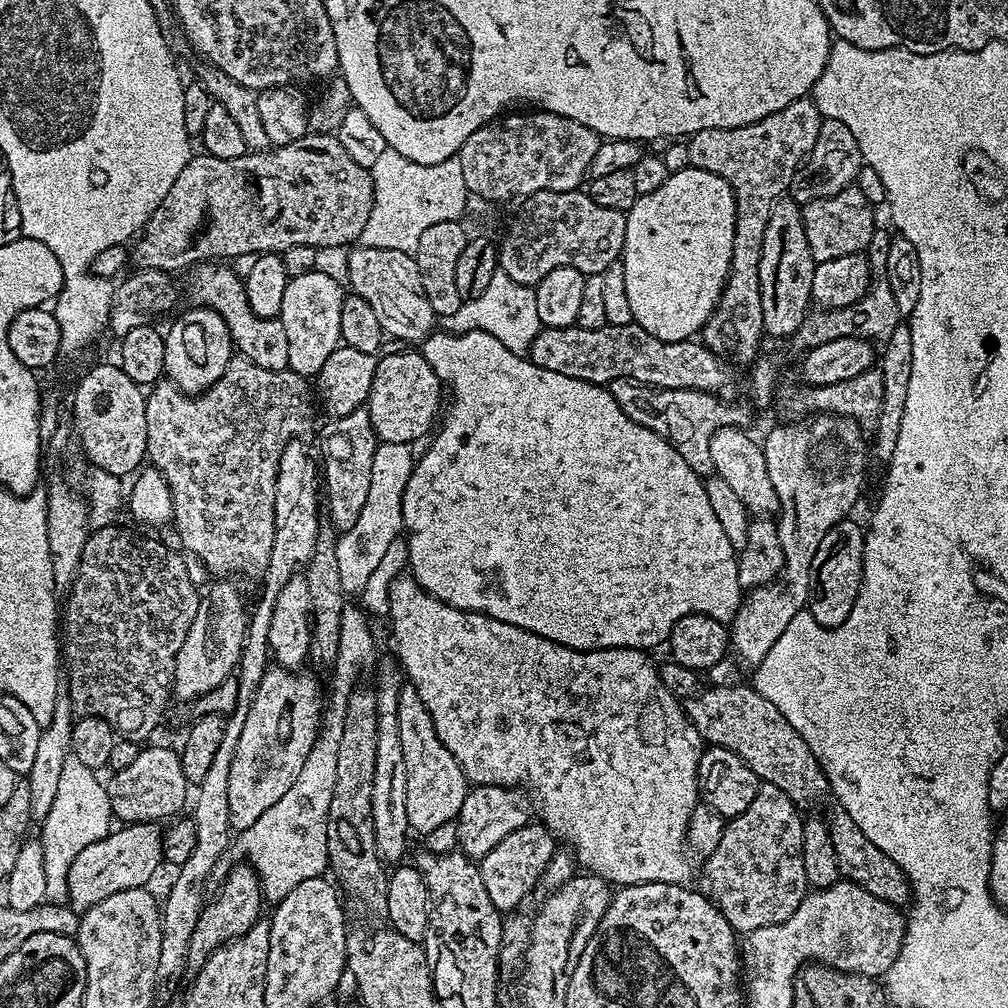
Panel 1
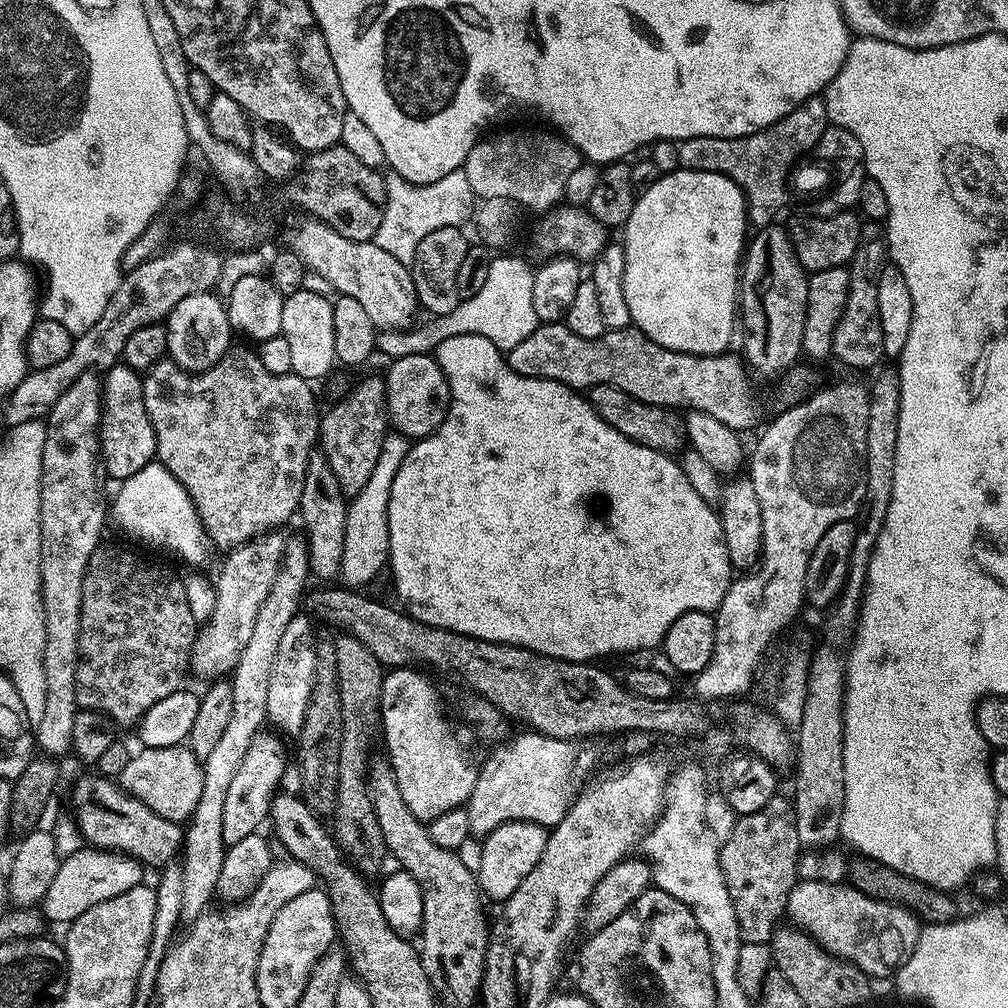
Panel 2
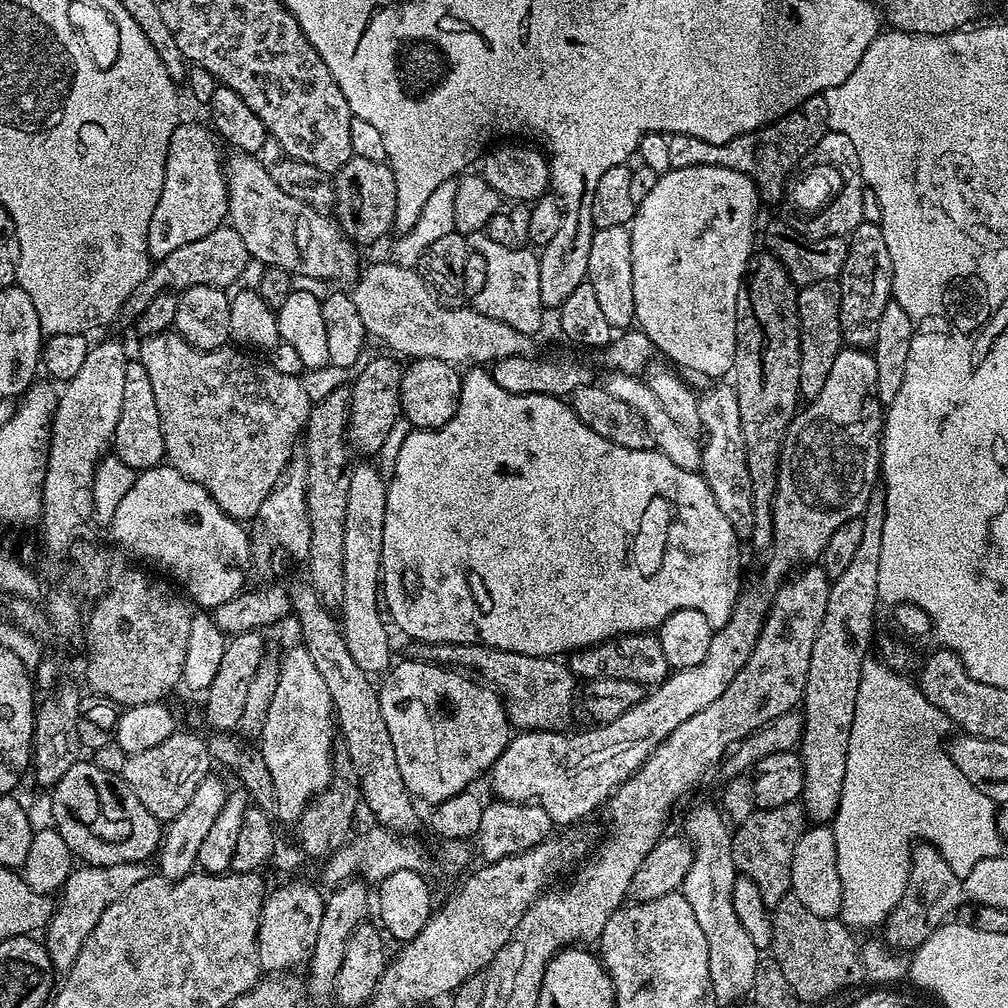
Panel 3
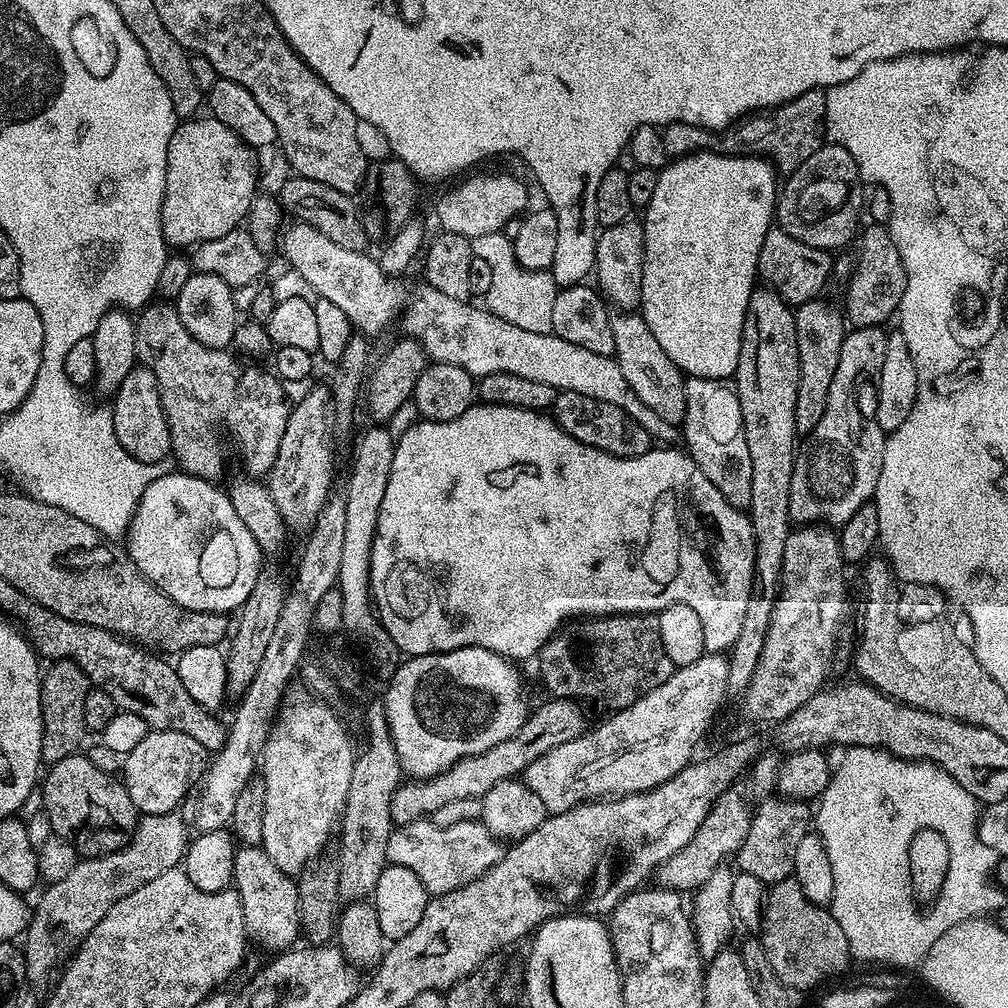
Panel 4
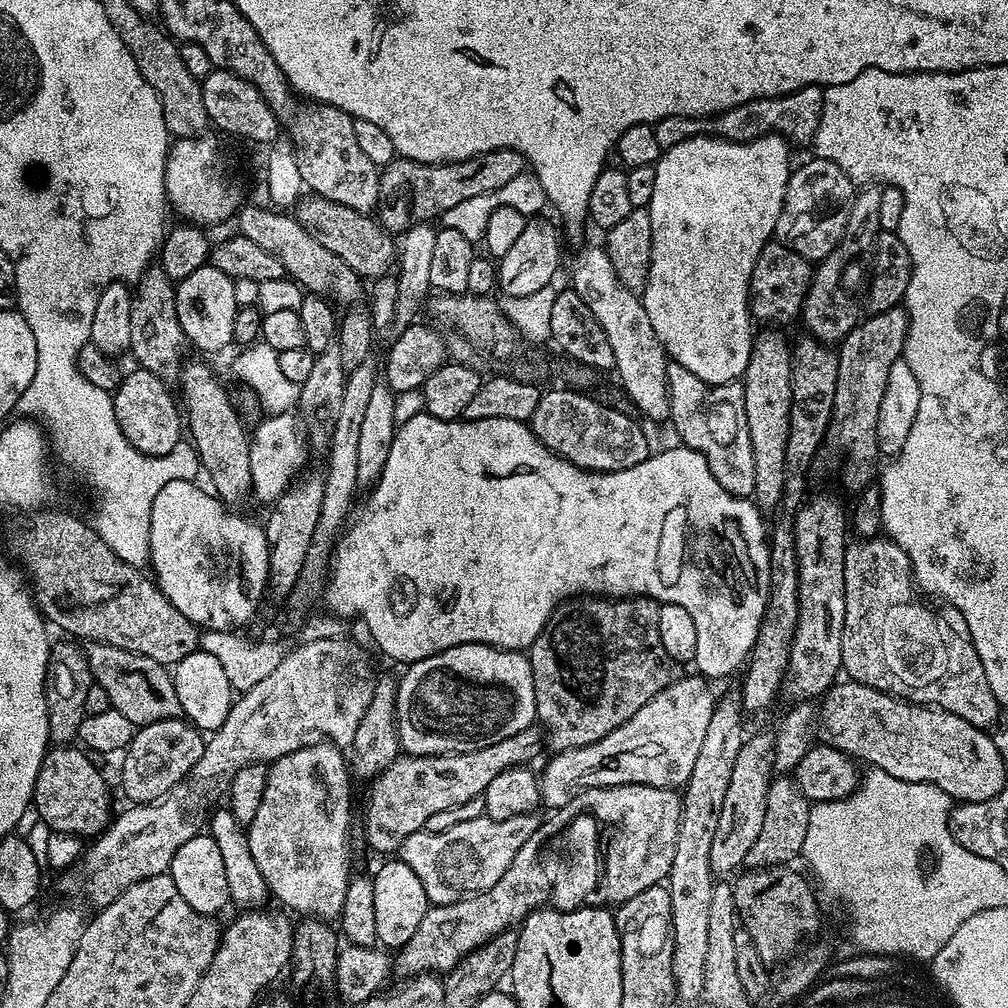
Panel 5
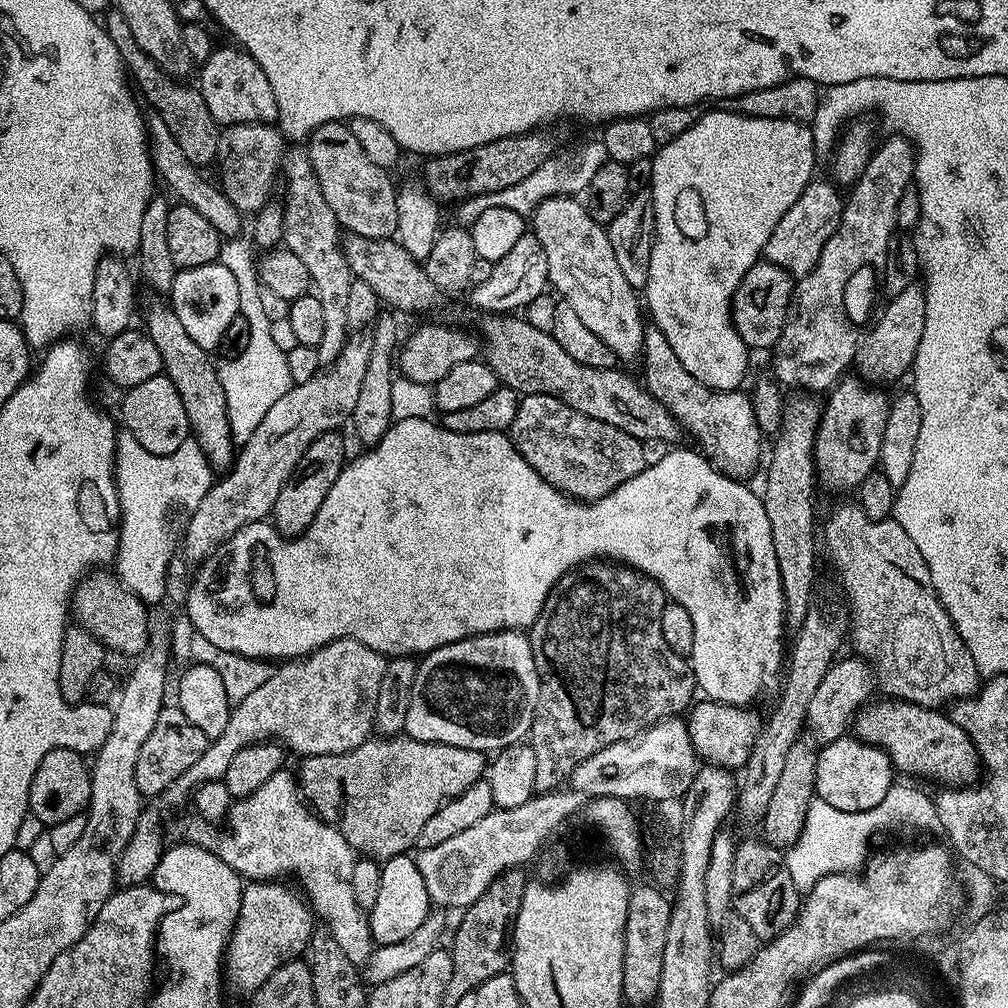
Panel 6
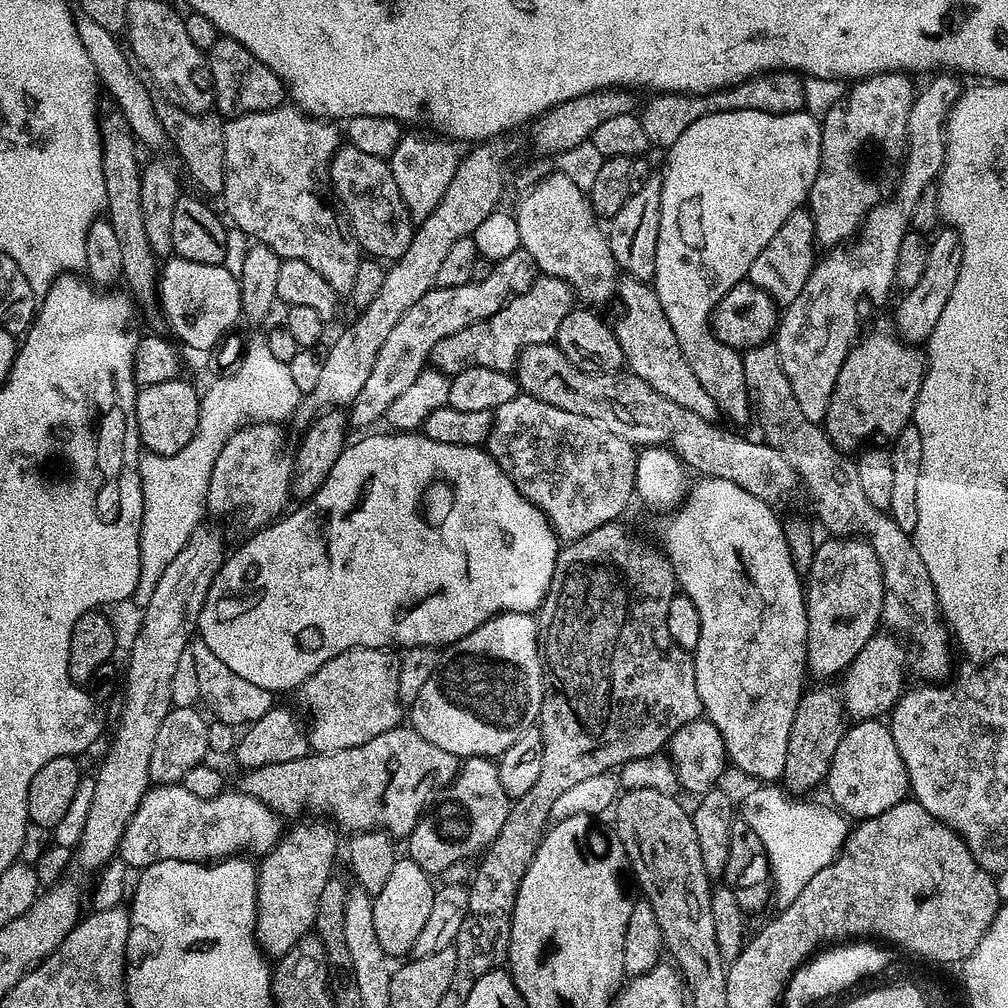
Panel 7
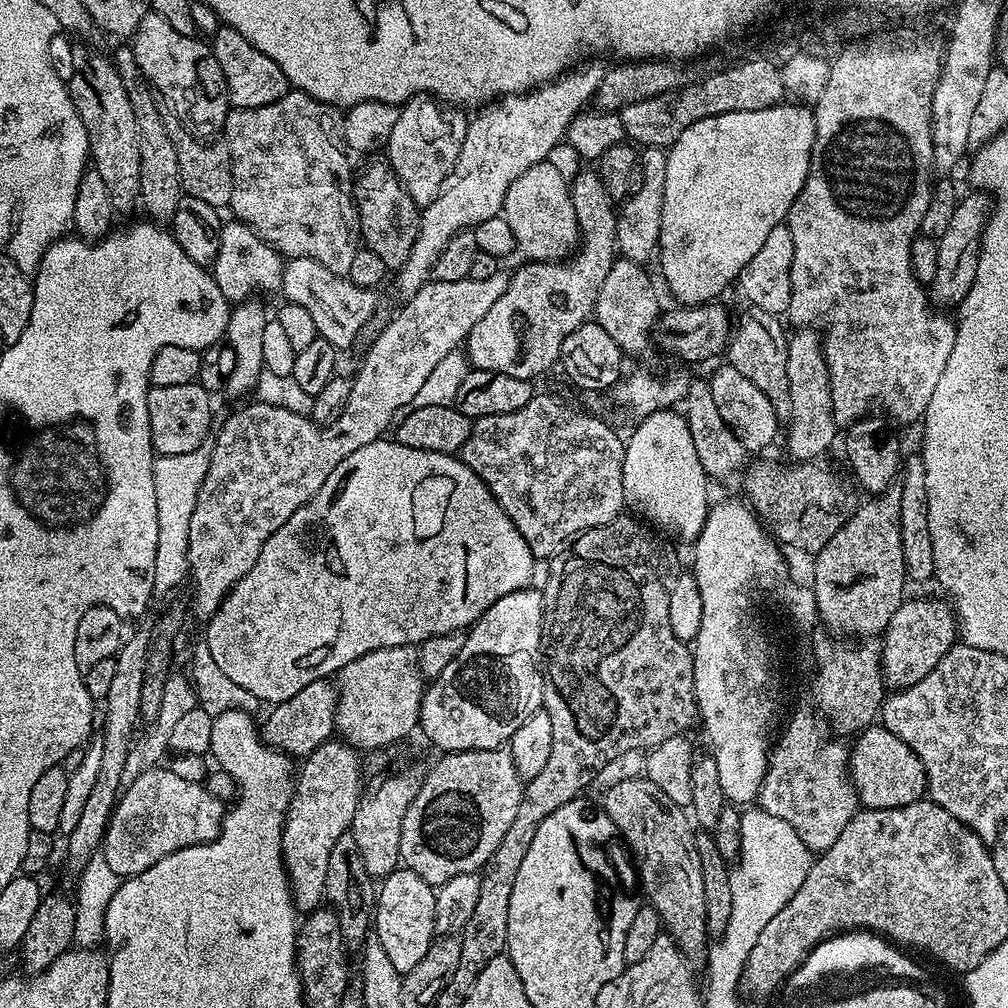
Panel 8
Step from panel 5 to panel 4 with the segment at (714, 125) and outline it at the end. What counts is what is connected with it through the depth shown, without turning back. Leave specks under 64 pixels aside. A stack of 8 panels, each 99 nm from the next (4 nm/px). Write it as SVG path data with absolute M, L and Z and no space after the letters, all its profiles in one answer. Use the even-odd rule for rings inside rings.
M815 88L806 94L802 94L793 100L785 100L777 108L761 111L759 114L749 115L735 124L729 124L723 130L705 130L702 126L694 126L686 122L674 122L663 125L662 146L666 146L666 154L669 158L679 158L681 156L692 156L695 152L717 152L723 156L758 156L771 162L777 173L791 174L795 168L802 166L814 150L818 150L820 145L826 140L826 98L821 89Z

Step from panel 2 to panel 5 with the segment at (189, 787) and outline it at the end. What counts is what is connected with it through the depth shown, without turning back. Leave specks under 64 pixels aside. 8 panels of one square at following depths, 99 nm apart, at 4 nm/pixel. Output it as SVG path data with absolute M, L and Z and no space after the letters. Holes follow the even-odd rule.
M187 719L159 720L137 727L132 741L123 749L124 765L120 768L120 784L132 804L153 804L167 796L169 790L187 776L202 758L206 740L199 728Z

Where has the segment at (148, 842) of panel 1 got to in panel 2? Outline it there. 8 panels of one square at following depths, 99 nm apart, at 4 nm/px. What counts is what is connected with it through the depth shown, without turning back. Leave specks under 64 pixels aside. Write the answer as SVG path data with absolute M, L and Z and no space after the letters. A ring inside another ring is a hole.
M91 846L81 847L70 858L70 864L72 868L60 867L42 901L43 915L49 921L61 920L64 926L68 926L92 906L140 886L145 879L144 872L146 873L145 865L133 856L124 856L121 852L105 852L103 848Z

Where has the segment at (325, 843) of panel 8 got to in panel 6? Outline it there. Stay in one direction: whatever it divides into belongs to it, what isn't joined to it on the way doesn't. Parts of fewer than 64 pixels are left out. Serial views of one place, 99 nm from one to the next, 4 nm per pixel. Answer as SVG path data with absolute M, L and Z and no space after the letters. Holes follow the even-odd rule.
M258 880L244 884L244 893L240 899L238 918L232 927L232 937L228 939L228 950L226 953L226 980L240 992L251 994L278 970L286 962L303 957L308 950L308 943L312 937L314 927L314 913L306 903L305 897L299 891L292 892L288 882L277 882L276 880Z

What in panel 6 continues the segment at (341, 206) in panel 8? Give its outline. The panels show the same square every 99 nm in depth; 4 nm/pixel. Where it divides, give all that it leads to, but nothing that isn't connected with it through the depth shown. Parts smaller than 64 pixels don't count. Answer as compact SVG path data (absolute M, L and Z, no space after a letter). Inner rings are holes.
M229 124L220 133L218 142L219 187L226 198L242 213L259 213L269 203L280 163L289 145L276 124ZM300 158L293 162L292 169L288 172L288 193L284 196L282 207L284 209L283 247L298 254L298 259L306 265L306 270L310 270L314 294L318 302L322 302L326 327L322 334L322 342L318 342L316 349L321 365L327 366L338 358L338 354L342 354L350 338L346 326L346 306L354 277L350 270L350 262L344 253L340 223L336 221L334 210L326 206L326 198L322 198L318 178L312 172L312 166L307 159Z

